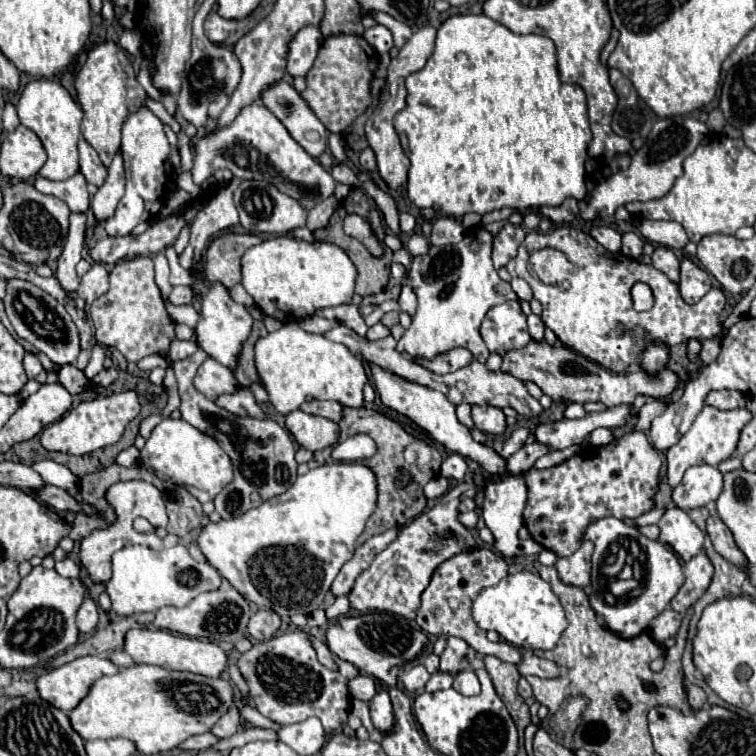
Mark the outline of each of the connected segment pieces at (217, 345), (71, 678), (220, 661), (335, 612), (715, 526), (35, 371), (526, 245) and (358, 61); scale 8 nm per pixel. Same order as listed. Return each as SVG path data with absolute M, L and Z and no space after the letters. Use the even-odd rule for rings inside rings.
M213 285L211 291L203 297L203 309L201 309L201 319L195 327L195 337L197 337L197 345L215 361L219 361L221 365L227 365L231 371L237 369L237 353L241 353L241 345L247 341L247 337L251 335L251 325L253 325L253 317L249 315L249 311L245 309L245 305L235 303L227 289L223 285Z
M87 655L37 677L37 691L41 699L69 713L87 695L93 681L103 675L113 675L117 671L119 669L107 657Z
M131 629L125 635L125 651L137 661L137 663L149 663L163 669L175 669L175 671L191 671L205 677L221 677L221 673L227 669L227 653L210 640L202 637L187 637L175 634L163 629Z
M341 595L341 597L337 597L335 599L335 603L329 607L329 609L325 609L325 613L327 613L327 619L333 619L333 617L339 617L339 615L345 615L347 611L349 611L349 599L345 597L345 595Z
M711 515L707 519L707 533L709 533L709 537L711 537L713 547L717 549L717 553L721 553L727 561L731 561L735 565L745 565L745 557L737 549L729 527L717 515Z
M25 353L23 365L25 365L25 371L27 371L27 377L29 379L35 379L43 371L43 365L39 363L39 359L33 353Z
M555 227L547 233L527 233L525 241L519 247L519 255L507 263L507 271L511 277L523 277L531 285L533 297L543 305L543 323L557 335L557 339L565 347L585 355L593 363L613 373L623 373L631 363L637 363L641 345L645 341L655 339L673 347L685 343L691 337L705 341L723 333L719 313L725 307L725 295L719 287L713 287L697 305L687 305L679 295L679 287L671 283L665 273L657 271L653 265L643 265L637 259L625 257L623 253L613 255L603 249L591 235L573 227ZM531 243L533 251L543 247L563 251L573 263L571 277L561 281L559 285L547 285L537 281L537 277L533 277L533 273L529 273L527 269ZM637 281L647 281L647 285L653 289L655 305L651 311L637 313L633 309L629 289ZM635 343L637 351L633 351Z
M333 35L321 43L319 55L307 73L307 89L301 93L313 113L321 119L321 123L331 133L345 131L359 113L363 113L369 103L369 85L373 79L373 71L377 69L377 53L375 49L359 35Z

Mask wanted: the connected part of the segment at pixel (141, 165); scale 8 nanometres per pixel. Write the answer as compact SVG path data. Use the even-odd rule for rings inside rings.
M141 107L125 121L121 153L125 161L127 185L125 185L125 195L119 201L113 217L105 221L105 231L109 235L129 235L139 223L143 223L145 219L147 221L153 219L161 211L163 203L169 199L167 195L175 189L175 181L173 181L175 175L169 161L171 145L165 137L163 123L147 107ZM145 203L147 203L147 217L145 217Z

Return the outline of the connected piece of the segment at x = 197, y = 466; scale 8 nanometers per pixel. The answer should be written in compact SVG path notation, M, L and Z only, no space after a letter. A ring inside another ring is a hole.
M163 419L147 439L141 449L141 465L167 477L177 485L185 485L193 497L201 503L213 501L215 495L233 479L233 467L227 453L217 445L217 441L183 419Z

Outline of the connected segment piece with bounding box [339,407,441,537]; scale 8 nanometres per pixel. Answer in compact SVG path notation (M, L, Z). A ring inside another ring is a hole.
M345 407L343 409L343 417L339 421L339 427L341 427L341 437L339 441L355 435L355 433L365 433L369 435L375 445L377 445L377 453L375 457L363 461L367 467L373 469L375 477L377 477L377 491L379 491L379 497L377 497L377 509L373 511L373 515L369 517L367 521L367 527L365 527L365 537L373 537L377 533L383 533L391 527L405 527L409 521L413 521L427 505L427 499L423 495L423 487L429 479L437 477L439 475L439 465L441 465L441 455L437 451L433 451L433 457L429 463L425 463L423 467L421 465L411 465L405 461L403 457L403 451L415 443L415 437L407 435L407 431L391 421L389 417L377 413L375 409L365 409L365 407L359 407L359 409L351 409L351 407Z

